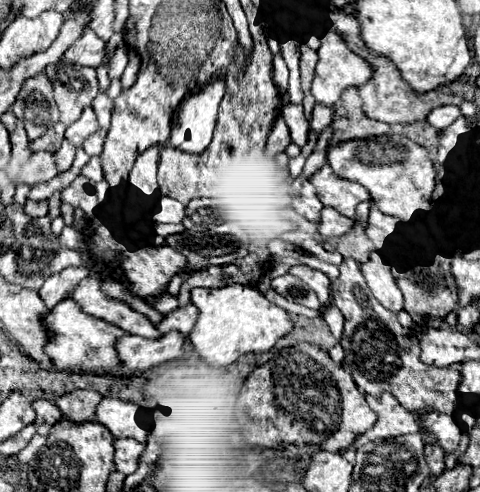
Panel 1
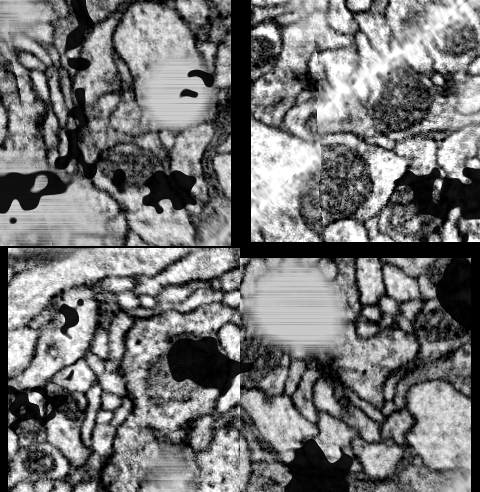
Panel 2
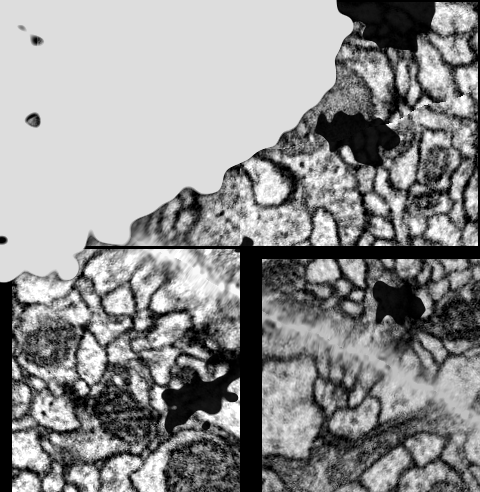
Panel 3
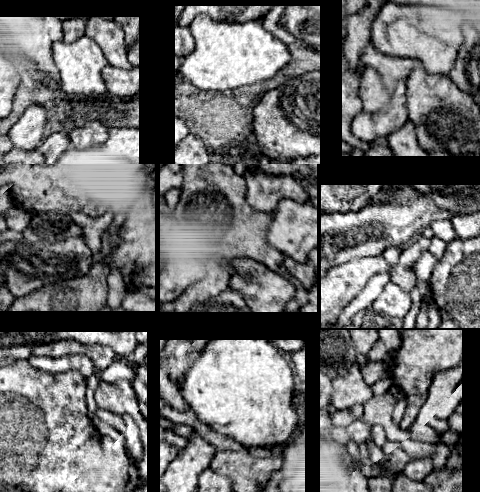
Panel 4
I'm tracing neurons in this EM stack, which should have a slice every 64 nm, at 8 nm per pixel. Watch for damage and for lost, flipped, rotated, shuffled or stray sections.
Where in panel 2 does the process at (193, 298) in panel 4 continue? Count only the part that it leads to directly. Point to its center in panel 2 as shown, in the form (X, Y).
(422, 150)

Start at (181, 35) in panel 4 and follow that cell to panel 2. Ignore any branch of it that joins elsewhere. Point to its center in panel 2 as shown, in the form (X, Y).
(396, 426)

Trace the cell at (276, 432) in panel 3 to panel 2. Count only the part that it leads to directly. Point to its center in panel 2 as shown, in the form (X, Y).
(447, 431)

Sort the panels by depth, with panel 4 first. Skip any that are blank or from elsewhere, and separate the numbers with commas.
4, 1, 3, 2

